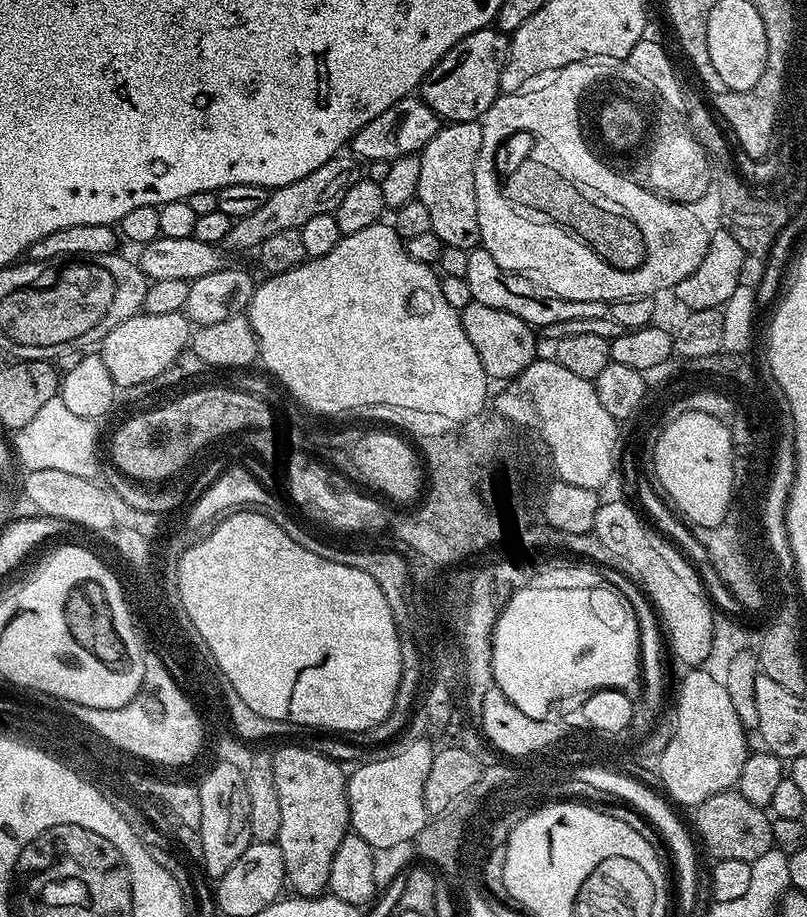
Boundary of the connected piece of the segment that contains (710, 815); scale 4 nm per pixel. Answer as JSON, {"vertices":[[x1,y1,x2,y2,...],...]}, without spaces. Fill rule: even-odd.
{"vertices":[[735,790,719,792,706,798,706,802,695,805,694,812,696,812,695,835,700,844,704,843,704,848,712,855,713,861,741,860,752,865,774,846,774,824,769,813,746,802,746,798,742,798]]}

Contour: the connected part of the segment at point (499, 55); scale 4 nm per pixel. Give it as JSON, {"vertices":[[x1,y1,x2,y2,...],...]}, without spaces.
{"vertices":[[494,26,474,30,474,34,466,34,462,42,454,45,424,75,424,81,418,89,419,99,436,112,441,121,453,124,479,121,486,114,486,110,490,110,497,96,501,95,500,79,504,64,508,60,509,43,509,37]]}

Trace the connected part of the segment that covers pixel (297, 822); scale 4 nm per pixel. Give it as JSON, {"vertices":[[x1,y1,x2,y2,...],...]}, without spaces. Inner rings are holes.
{"vertices":[[288,744,285,748,272,752,274,786,278,790,278,806,282,810,282,826,278,830,276,840,282,850,287,887,293,888,296,896,315,898,327,889,334,854,342,838,349,835,348,776,340,767,336,760,325,756,315,747,299,748,296,744]]}

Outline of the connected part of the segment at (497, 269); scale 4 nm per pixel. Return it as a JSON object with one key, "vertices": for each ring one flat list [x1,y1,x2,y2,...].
{"vertices":[[482,246,471,249,468,257,470,262,466,266,464,280,470,286,473,300,482,302,482,306,494,306,494,310,506,310,510,314,518,314,518,318,532,325,533,329,542,330,554,322,570,322,609,315,609,305,602,302,574,302,551,294,536,296,528,285,530,280,527,275,502,270,502,266,498,266,498,262,494,262,494,258,490,258,490,254]]}

